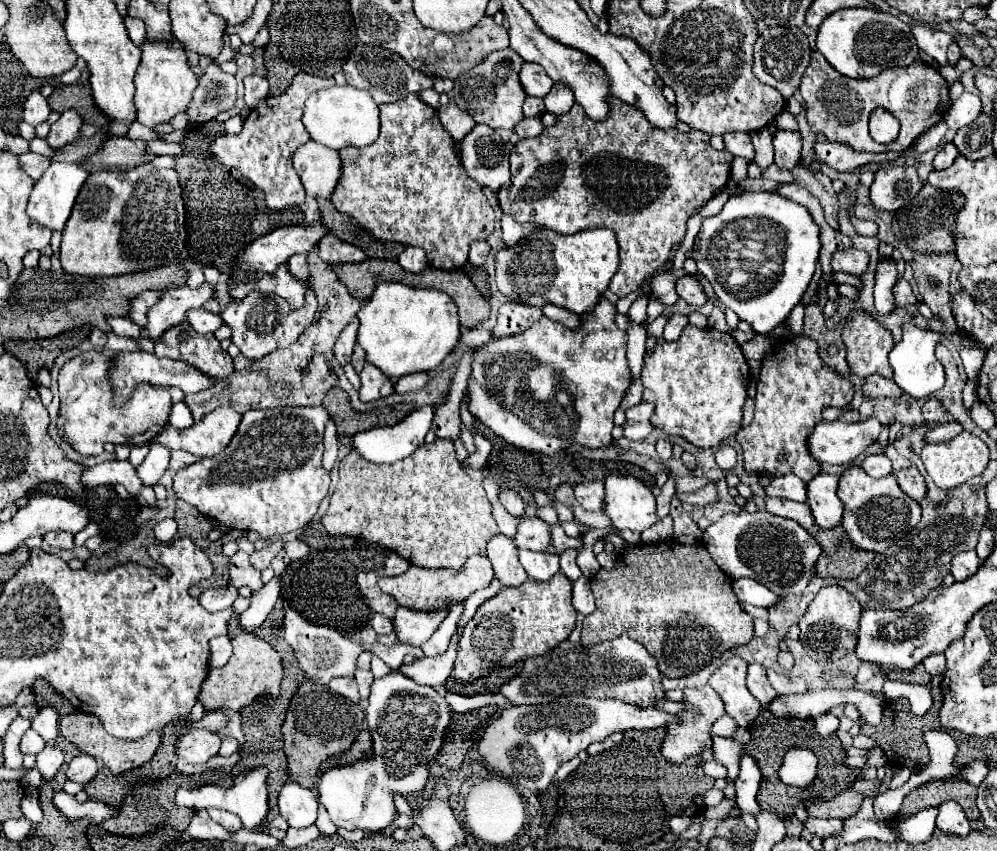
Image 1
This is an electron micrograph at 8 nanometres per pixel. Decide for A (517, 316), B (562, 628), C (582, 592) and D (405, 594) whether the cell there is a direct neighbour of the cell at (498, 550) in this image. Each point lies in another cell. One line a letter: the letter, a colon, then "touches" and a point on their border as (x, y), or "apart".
A: apart
B: touches (515, 586)
C: apart
D: touches (491, 564)

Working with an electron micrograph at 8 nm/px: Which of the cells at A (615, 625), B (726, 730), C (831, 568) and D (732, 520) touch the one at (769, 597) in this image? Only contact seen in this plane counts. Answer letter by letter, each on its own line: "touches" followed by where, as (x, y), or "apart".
A: touches (735, 594)
B: apart
C: apart
D: touches (760, 583)

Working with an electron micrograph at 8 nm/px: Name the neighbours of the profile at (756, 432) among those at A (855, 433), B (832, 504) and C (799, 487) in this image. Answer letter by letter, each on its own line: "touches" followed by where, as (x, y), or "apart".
A: touches (809, 448)
B: touches (813, 477)
C: touches (794, 474)

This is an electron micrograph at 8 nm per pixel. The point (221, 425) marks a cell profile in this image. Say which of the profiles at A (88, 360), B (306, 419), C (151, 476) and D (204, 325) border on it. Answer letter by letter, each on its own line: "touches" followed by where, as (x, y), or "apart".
A: touches (159, 432)
B: touches (228, 443)
C: touches (162, 444)
D: apart

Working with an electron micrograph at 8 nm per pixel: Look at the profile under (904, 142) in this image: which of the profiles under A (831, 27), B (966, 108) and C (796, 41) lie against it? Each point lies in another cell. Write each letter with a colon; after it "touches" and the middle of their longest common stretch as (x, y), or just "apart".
A: touches (859, 78)
B: touches (947, 110)
C: touches (805, 70)

